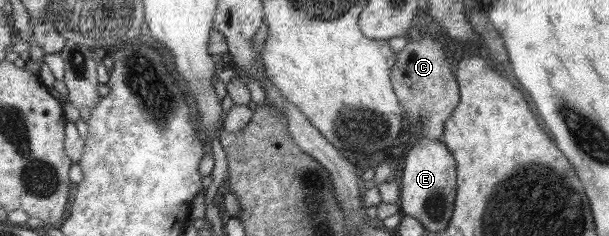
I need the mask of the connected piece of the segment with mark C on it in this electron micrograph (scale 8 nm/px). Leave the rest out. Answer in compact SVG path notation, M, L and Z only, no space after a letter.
M426 34L405 46L398 52L394 66L390 67L390 80L393 81L393 93L397 97L404 113L404 129L408 135L418 139L436 139L441 141L442 123L448 119L460 99L457 81L452 75L450 61L444 59L444 51L436 35Z

